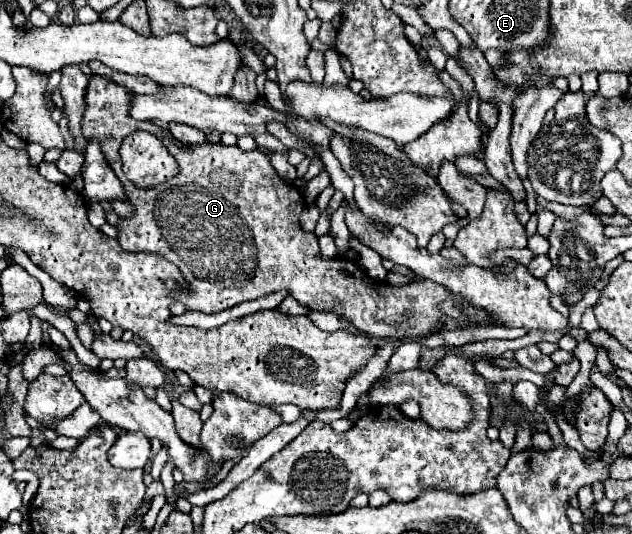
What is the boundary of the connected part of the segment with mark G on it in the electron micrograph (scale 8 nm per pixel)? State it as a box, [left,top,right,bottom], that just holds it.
[83,77,451,339]

